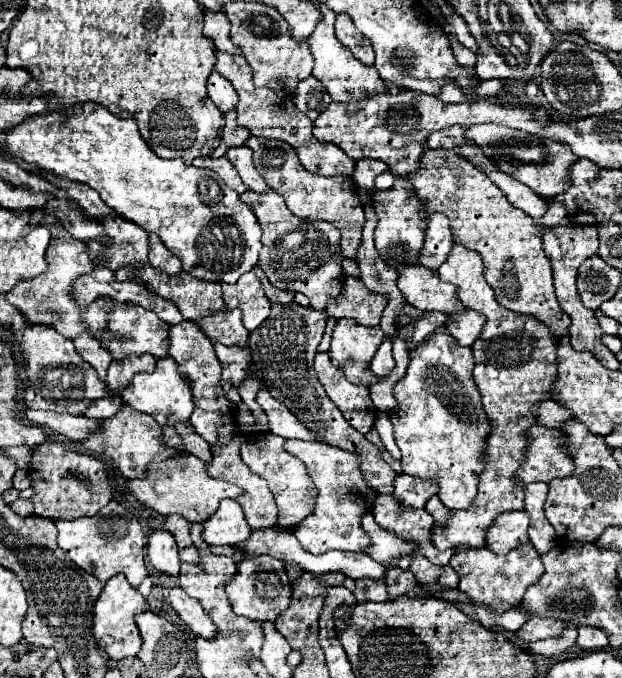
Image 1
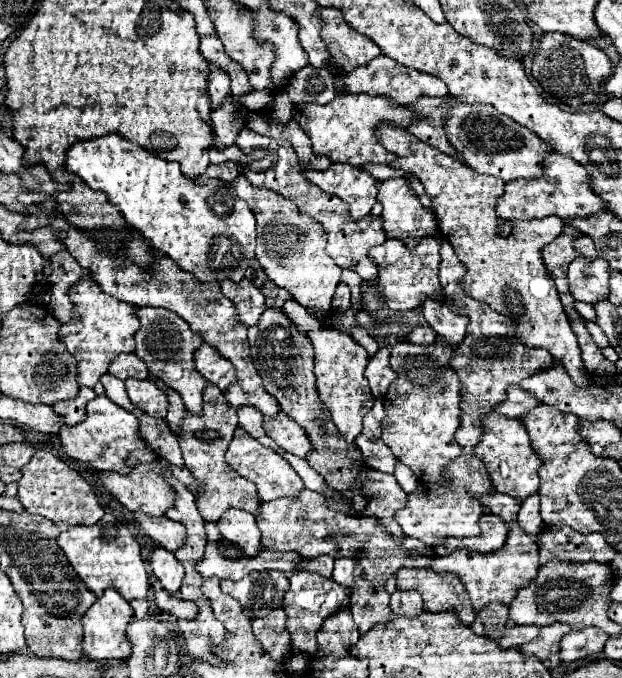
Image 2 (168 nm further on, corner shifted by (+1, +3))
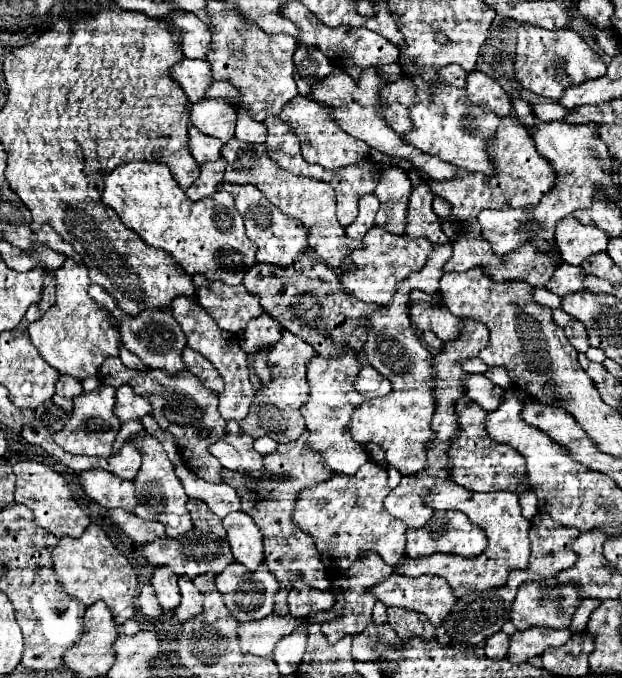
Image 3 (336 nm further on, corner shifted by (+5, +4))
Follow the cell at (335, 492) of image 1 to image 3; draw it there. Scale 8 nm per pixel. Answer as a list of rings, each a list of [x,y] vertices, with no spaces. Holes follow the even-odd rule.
[[[284,331],[282,339],[270,349],[268,363],[272,371],[272,383],[266,389],[256,391],[256,399],[250,407],[246,419],[240,421],[240,429],[246,431],[250,437],[268,435],[276,439],[276,443],[290,443],[294,441],[294,433],[302,433],[304,417],[300,415],[300,407],[308,401],[308,381],[306,381],[306,363],[314,355],[314,347],[308,345],[298,335]]]

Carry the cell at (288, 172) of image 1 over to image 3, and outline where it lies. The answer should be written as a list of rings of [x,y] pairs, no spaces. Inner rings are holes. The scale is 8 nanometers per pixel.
[[[236,137],[230,139],[224,145],[222,157],[228,161],[226,171],[224,171],[224,179],[230,183],[252,183],[264,189],[260,189],[276,207],[280,207],[282,213],[300,219],[306,227],[310,227],[310,247],[314,249],[314,253],[326,261],[326,265],[330,269],[336,269],[340,273],[344,271],[354,271],[356,265],[350,259],[350,253],[356,247],[362,247],[360,239],[350,239],[344,231],[344,227],[338,223],[336,219],[336,199],[334,199],[334,191],[328,183],[324,181],[316,181],[316,179],[304,179],[304,177],[296,177],[292,173],[288,173],[286,169],[282,169],[270,155],[268,155],[268,147],[266,143],[254,145],[254,143],[244,143],[238,141]]]

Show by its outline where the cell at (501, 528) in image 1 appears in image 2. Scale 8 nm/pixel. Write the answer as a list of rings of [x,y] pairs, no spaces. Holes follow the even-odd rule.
[[[486,514],[480,518],[480,536],[462,538],[462,540],[444,540],[444,544],[436,544],[436,548],[432,550],[436,556],[448,556],[460,548],[490,554],[504,544],[506,536],[508,536],[508,524],[500,520],[500,516]]]

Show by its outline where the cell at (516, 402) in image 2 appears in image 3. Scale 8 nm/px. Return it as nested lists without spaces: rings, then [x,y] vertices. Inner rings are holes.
[[[468,375],[464,379],[464,387],[468,391],[468,397],[474,399],[486,411],[496,411],[506,393],[506,389],[488,383],[484,375]]]

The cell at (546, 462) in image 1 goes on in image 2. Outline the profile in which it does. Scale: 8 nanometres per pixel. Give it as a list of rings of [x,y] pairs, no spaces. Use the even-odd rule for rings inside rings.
[[[488,412],[482,418],[482,426],[484,426],[484,434],[482,434],[482,440],[474,448],[474,454],[476,458],[484,462],[494,490],[504,492],[518,500],[524,500],[536,494],[538,492],[538,470],[542,462],[540,458],[536,458],[536,452],[532,452],[530,438],[522,422],[506,418],[498,412]]]

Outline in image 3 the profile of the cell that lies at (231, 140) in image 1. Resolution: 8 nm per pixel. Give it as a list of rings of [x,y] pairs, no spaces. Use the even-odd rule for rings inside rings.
[[[202,99],[192,105],[190,123],[204,135],[228,143],[234,137],[236,107],[224,99]]]

